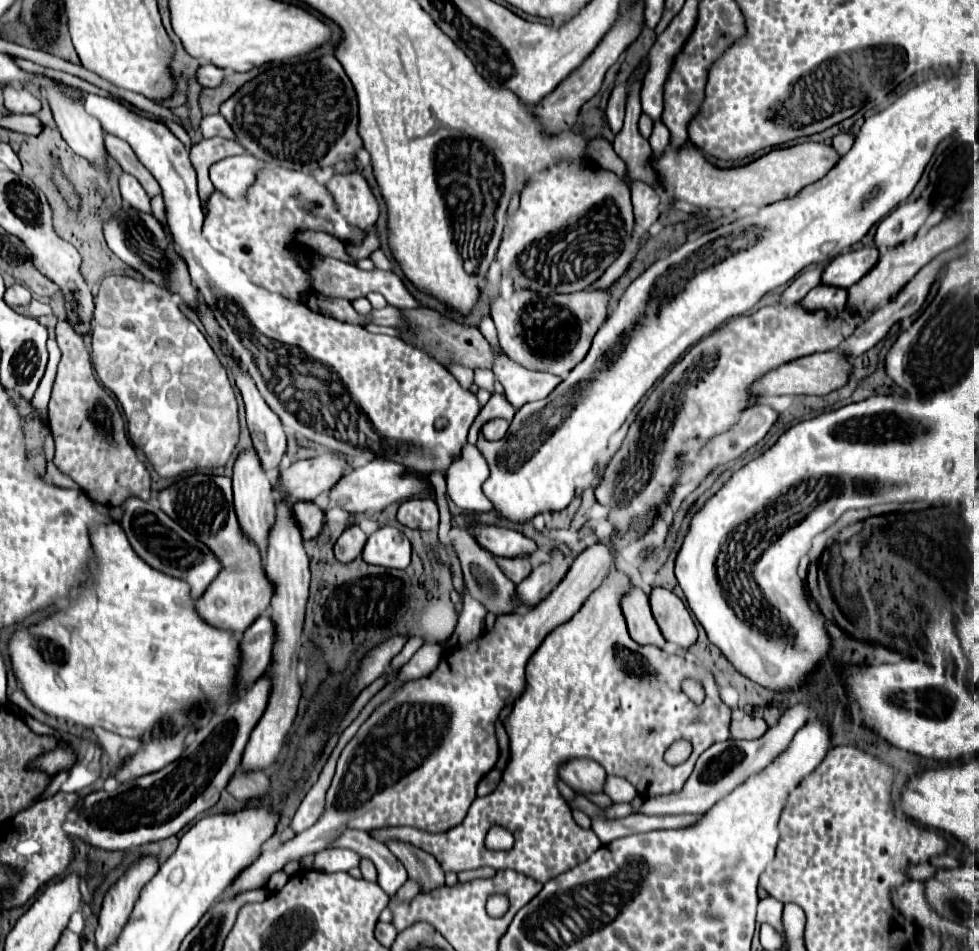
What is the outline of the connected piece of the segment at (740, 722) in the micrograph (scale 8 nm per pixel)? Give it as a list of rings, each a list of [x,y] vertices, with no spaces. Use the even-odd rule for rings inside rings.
[[[741,716],[741,718],[733,718],[731,722],[731,736],[737,740],[753,740],[753,738],[761,738],[767,732],[767,722],[763,718],[757,716]]]

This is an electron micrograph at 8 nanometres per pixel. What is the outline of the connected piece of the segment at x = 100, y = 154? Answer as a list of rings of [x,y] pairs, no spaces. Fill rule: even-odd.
[[[41,88],[41,92],[47,96],[57,128],[69,148],[87,158],[95,168],[103,168],[107,154],[101,124],[81,108],[81,100],[69,100],[69,96],[57,92],[57,88]]]

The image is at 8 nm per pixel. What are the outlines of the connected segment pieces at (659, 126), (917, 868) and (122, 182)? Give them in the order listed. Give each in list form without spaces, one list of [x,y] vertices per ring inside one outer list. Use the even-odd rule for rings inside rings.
[[[661,120],[655,122],[653,134],[651,134],[651,138],[649,138],[649,144],[651,144],[651,148],[653,148],[653,154],[663,152],[665,146],[669,146],[669,130],[667,130],[667,126],[665,126]]]
[[[926,862],[910,866],[906,868],[905,872],[911,880],[924,881],[927,878],[931,878],[937,872],[937,868]]]
[[[123,172],[119,176],[119,190],[121,190],[121,196],[125,202],[129,202],[133,208],[141,210],[141,212],[149,212],[149,196],[145,194],[145,190],[141,188],[141,184],[129,176],[127,172]]]

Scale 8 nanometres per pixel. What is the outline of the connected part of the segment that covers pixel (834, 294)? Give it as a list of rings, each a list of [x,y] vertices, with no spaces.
[[[819,284],[809,292],[809,296],[801,300],[801,304],[811,312],[829,310],[829,314],[833,314],[839,306],[845,304],[845,300],[847,300],[847,290],[833,288],[829,284]]]

